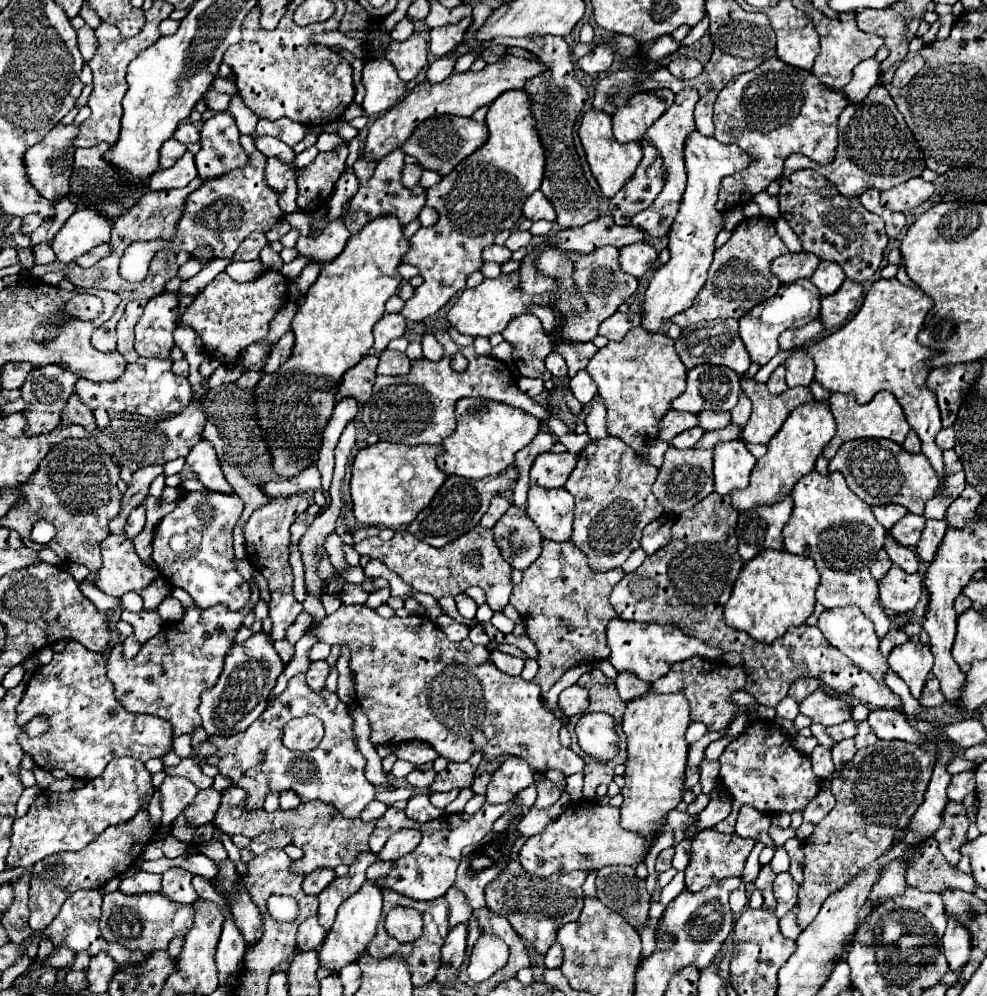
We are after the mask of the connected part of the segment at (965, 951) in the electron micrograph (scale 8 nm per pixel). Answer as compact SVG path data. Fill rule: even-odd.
M948 917L948 927L942 937L944 955L948 959L948 965L952 971L964 967L970 957L970 933L966 927L958 925L952 917Z

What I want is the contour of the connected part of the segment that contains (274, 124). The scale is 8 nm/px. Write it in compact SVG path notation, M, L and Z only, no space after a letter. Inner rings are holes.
M260 119L260 121L258 121L258 127L256 127L256 133L258 133L258 135L278 137L278 139L282 139L286 145L292 145L292 147L294 147L298 141L304 139L306 127L304 127L302 123L296 123L296 121L290 121L290 119L278 119L278 121Z

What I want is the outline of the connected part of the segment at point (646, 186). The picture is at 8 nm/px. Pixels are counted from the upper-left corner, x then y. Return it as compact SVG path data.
M642 141L644 157L630 181L610 199L610 213L616 225L630 225L630 219L646 209L662 191L662 157L654 145Z

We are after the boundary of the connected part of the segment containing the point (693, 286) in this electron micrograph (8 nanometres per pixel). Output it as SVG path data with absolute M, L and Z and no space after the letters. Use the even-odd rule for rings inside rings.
M694 131L688 137L684 155L686 155L688 187L686 187L686 193L680 203L680 211L678 211L678 215L672 223L670 235L668 235L670 237L670 243L668 243L670 261L656 271L656 275L652 277L650 287L646 291L644 315L642 315L642 327L646 331L658 331L666 319L674 317L680 311L686 311L694 303L698 291L706 283L706 271L708 271L708 267L712 263L712 255L716 251L714 239L722 231L722 225L726 219L724 213L716 209L720 181L726 175L736 173L754 161L750 153L746 153L738 147L724 145L724 143L716 141L714 137L704 137L698 131Z

